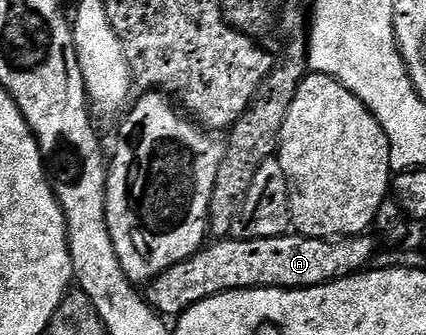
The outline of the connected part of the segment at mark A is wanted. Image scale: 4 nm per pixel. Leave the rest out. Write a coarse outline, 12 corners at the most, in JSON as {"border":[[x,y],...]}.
{"border":[[371,235],[215,239],[146,286],[164,318],[364,272]]}

